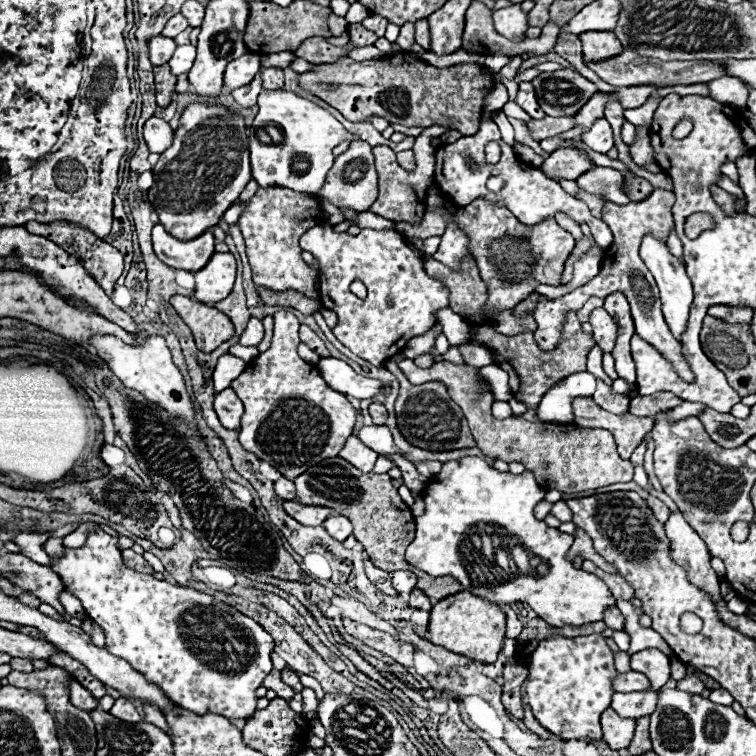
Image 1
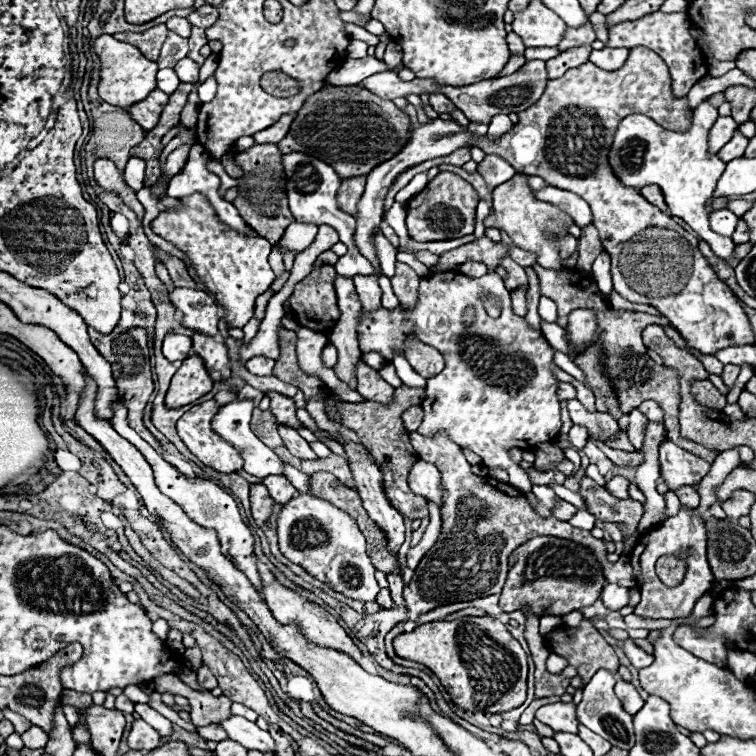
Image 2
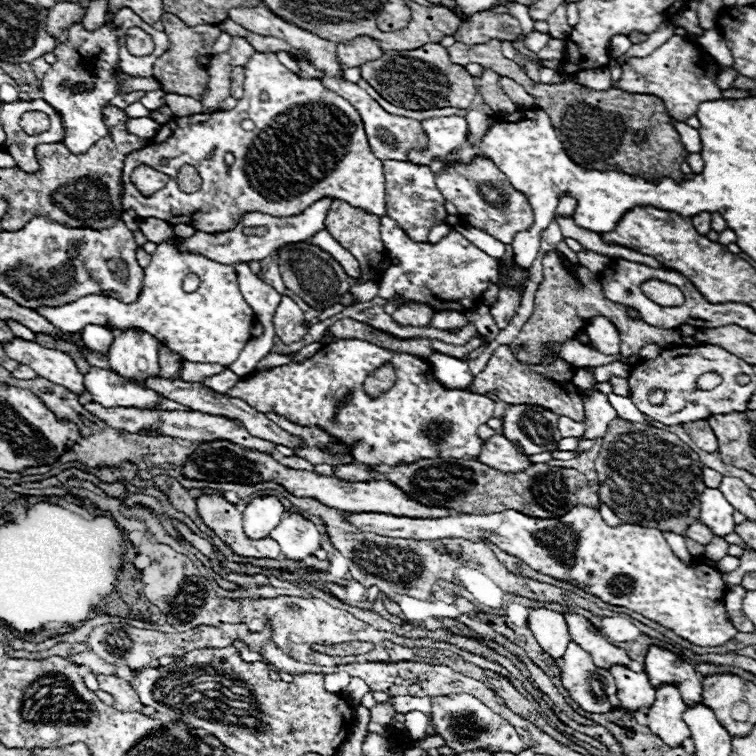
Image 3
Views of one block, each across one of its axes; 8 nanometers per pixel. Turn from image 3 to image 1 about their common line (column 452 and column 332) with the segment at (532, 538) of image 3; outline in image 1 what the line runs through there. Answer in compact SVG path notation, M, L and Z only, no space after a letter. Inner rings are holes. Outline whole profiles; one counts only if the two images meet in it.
M332 514L328 520L324 520L322 526L328 530L328 534L330 534L332 538L336 538L336 540L340 540L340 542L344 542L344 540L352 534L352 524L350 524L350 520L344 518L344 516L338 516L338 514Z

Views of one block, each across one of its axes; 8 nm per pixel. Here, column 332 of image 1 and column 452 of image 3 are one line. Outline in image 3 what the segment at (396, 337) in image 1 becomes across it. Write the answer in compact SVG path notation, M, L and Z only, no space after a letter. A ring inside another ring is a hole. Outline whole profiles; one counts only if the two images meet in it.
M382 216L380 218L380 238L388 250L388 258L396 258L400 264L384 272L380 282L378 296L386 302L394 296L402 298L402 304L426 304L434 312L454 310L466 312L474 308L486 288L492 282L498 282L498 260L470 244L460 232L452 230L440 242L412 242L406 232L396 224L396 220Z

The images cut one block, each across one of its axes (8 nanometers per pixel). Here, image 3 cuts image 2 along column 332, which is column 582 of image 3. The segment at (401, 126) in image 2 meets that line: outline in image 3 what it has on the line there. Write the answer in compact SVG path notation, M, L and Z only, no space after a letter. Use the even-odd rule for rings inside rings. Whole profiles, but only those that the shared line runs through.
M490 40L486 44L476 46L456 42L454 46L448 48L448 54L450 60L460 66L476 62L484 68L498 72L500 76L508 76L520 82L520 86L524 86L524 90L528 90L528 94L532 94L540 108L552 118L552 126L556 126L556 134L566 154L578 166L582 168L586 166L590 170L618 170L630 176L642 174L642 178L648 182L658 182L660 178L672 178L676 182L682 180L680 164L686 160L688 154L682 148L680 134L672 126L672 118L660 98L650 94L628 94L616 88L594 92L576 82L558 84L532 82L514 60L508 60L502 54L500 40ZM638 130L644 130L648 138L640 144L634 144L634 134Z

